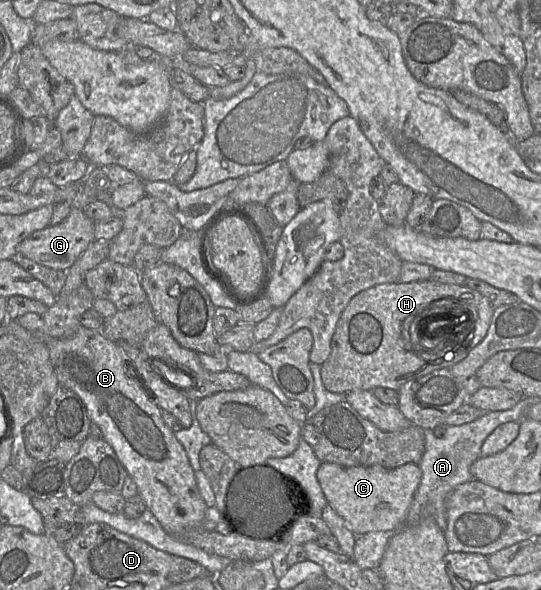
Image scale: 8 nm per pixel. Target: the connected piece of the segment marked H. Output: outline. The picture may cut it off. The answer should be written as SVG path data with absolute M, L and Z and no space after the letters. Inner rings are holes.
M423 280L423 281L417 281L417 282L409 282L409 283L401 283L401 282L395 282L395 283L384 283L375 285L371 288L368 288L364 291L361 291L357 295L355 295L345 308L345 310L342 312L340 319L338 320L336 330L334 332L334 335L332 337L331 342L331 353L329 358L321 365L321 377L322 382L325 386L325 388L332 392L332 393L348 393L350 391L354 390L369 390L372 391L376 387L386 387L390 389L394 389L398 391L398 389L407 381L414 379L416 377L424 376L427 374L430 374L436 370L443 369L443 368L451 368L453 365L459 363L464 358L467 357L467 355L470 353L470 351L476 347L486 336L492 317L494 314L494 307L491 305L489 300L484 297L482 294L480 294L478 291L469 288L467 285L460 286L460 285L454 285L454 284L446 284L436 281ZM455 300L459 303L462 303L467 301L468 305L468 321L465 322L469 328L462 331L458 331L458 337L455 338L455 347L454 347L454 353L453 351L445 352L445 349L443 349L443 336L440 339L439 345L435 345L434 343L434 329L438 327L445 326L446 328L444 330L447 331L447 334L449 333L449 326L447 325L447 322L445 322L442 319L442 315L449 315L445 318L447 318L448 321L457 320L456 314L458 313L458 318L462 315L462 313L466 313L465 311L461 311L461 306L457 306L455 303ZM437 301L454 301L454 304L445 304L445 305L453 305L452 307L457 307L453 309L433 309L437 306Z

